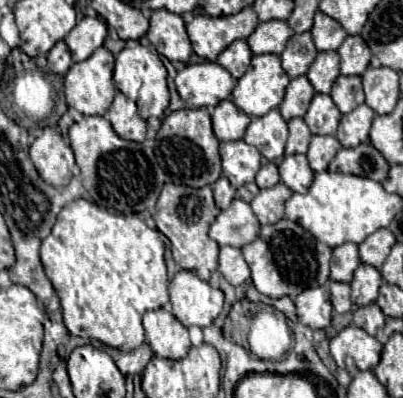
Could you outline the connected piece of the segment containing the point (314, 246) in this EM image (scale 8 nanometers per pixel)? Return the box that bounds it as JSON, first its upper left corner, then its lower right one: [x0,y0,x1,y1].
[242,218,332,298]

